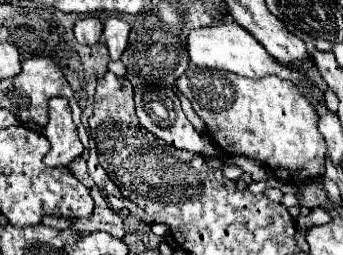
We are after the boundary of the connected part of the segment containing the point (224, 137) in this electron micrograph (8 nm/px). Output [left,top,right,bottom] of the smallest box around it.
[177,65,325,183]

